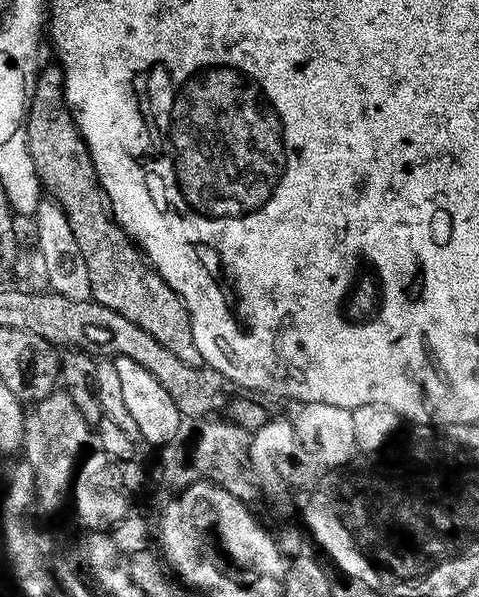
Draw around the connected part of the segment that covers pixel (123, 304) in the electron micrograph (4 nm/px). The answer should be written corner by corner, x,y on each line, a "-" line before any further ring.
59,65
39,68
30,87
28,100
28,148
41,188
50,190
51,198
65,211
71,232
78,241
79,252
86,261
90,277
91,298
114,309
127,320
150,333
159,345
174,353
186,366
205,366
198,345
194,345
194,329
180,300
180,294
164,278
152,270
143,251
116,224
112,208
104,198
104,190
96,176
88,146
76,127
72,111
64,100
64,74

